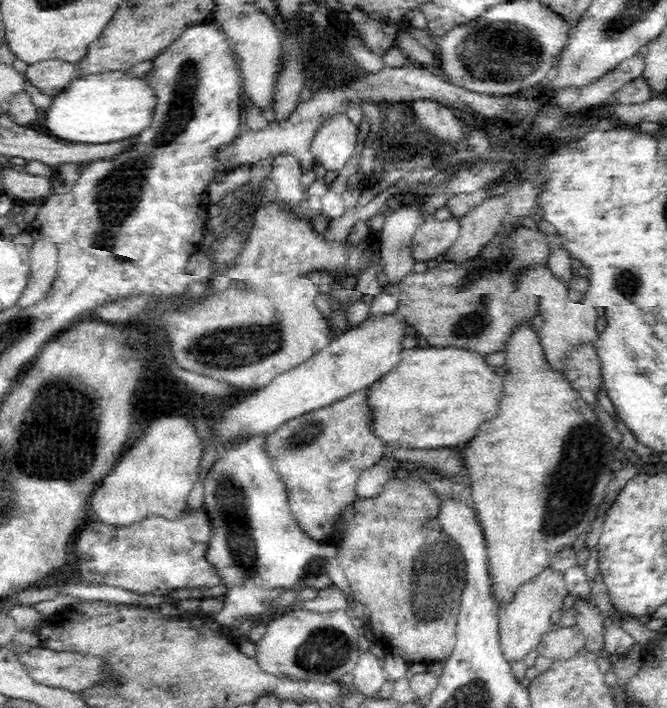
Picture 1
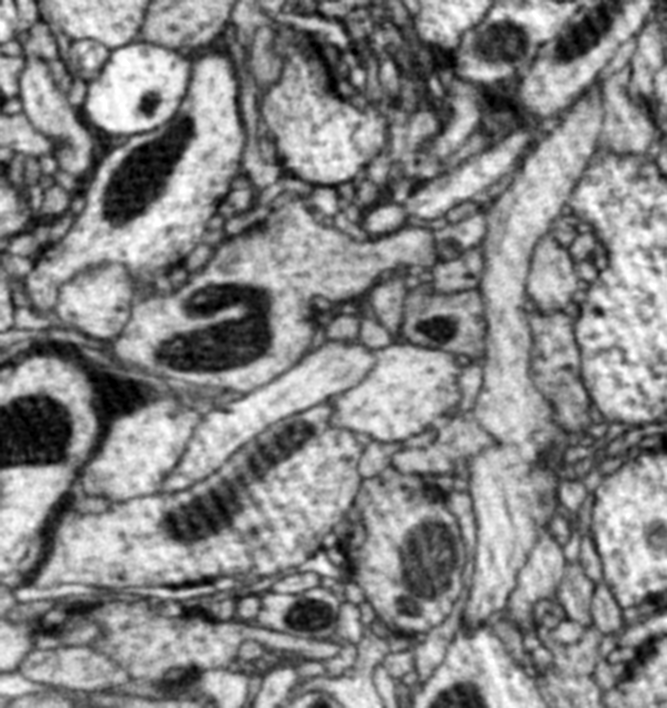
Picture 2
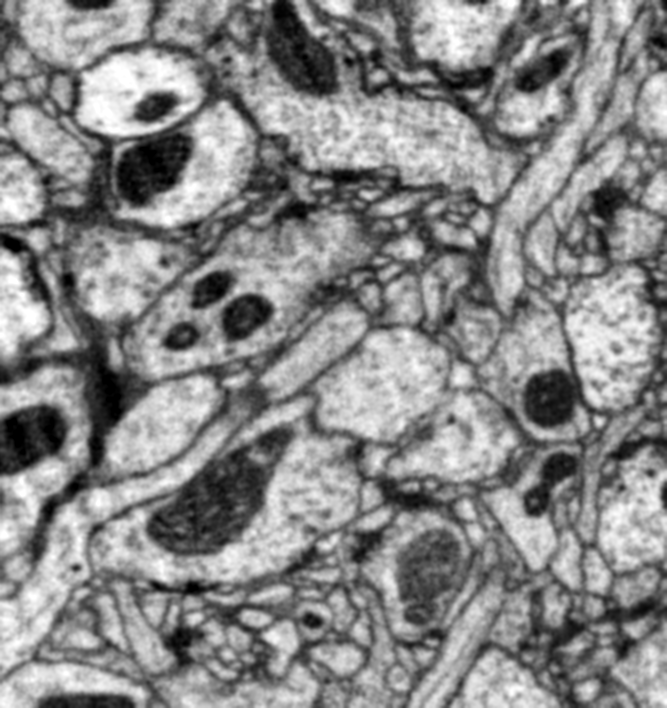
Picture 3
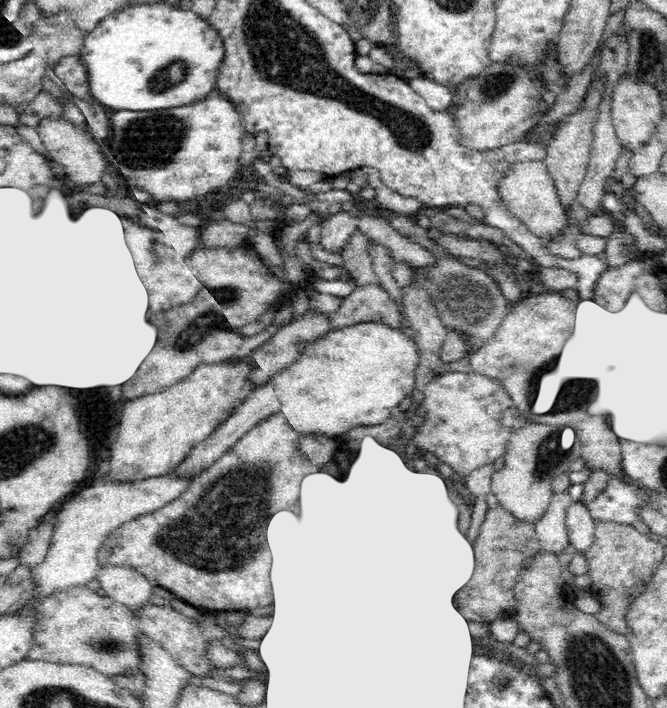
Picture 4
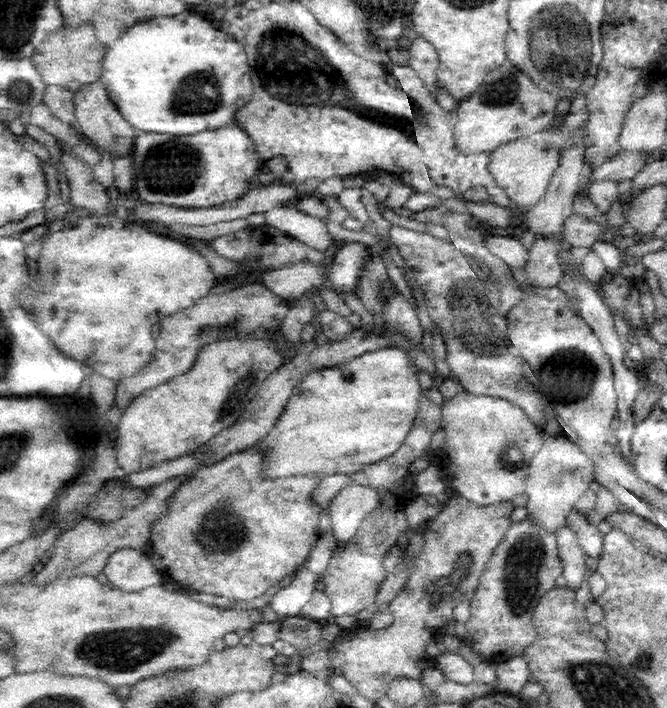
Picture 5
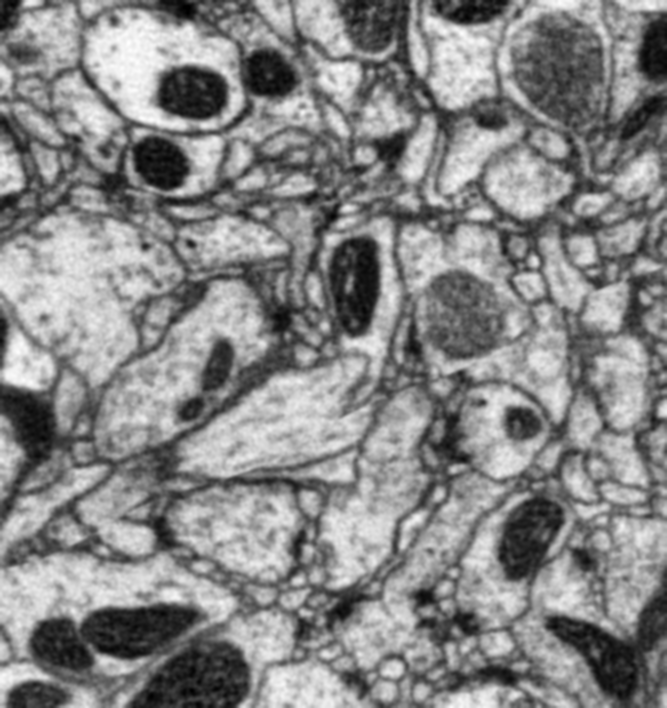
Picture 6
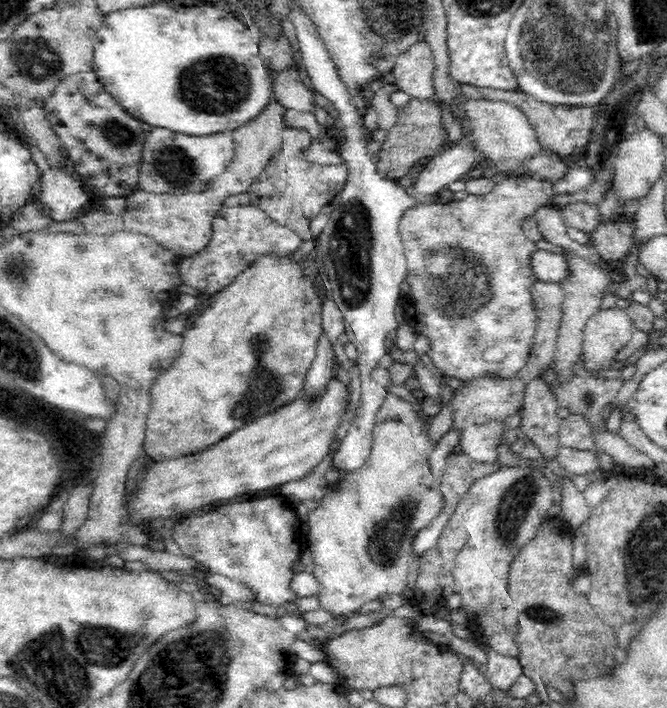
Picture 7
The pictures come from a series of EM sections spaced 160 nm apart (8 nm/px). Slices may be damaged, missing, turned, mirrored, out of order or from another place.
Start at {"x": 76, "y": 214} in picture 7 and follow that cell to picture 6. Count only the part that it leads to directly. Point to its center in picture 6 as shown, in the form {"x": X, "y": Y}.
{"x": 47, "y": 158}

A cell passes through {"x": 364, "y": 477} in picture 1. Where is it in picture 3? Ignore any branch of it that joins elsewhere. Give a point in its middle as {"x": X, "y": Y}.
{"x": 374, "y": 460}

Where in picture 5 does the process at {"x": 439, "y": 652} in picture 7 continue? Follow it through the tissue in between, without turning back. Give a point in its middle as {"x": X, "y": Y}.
{"x": 458, "y": 545}

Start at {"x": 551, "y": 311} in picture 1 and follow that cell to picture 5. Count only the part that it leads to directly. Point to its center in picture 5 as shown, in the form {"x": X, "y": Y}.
{"x": 524, "y": 167}

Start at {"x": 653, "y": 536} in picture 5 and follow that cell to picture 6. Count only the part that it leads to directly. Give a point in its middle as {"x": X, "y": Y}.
{"x": 611, "y": 491}

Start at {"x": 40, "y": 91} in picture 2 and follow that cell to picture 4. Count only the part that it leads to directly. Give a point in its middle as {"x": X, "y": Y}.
{"x": 69, "y": 145}

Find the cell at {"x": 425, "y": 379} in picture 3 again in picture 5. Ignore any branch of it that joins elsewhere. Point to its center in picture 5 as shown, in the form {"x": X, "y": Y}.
{"x": 340, "y": 420}

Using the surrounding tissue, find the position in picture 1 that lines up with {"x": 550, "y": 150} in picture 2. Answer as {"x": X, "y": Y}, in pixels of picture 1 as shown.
{"x": 547, "y": 152}

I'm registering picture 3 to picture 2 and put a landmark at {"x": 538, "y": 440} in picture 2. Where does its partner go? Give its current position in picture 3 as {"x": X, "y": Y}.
{"x": 527, "y": 447}

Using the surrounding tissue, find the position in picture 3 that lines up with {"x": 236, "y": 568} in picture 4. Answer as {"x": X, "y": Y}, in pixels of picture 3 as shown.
{"x": 218, "y": 547}

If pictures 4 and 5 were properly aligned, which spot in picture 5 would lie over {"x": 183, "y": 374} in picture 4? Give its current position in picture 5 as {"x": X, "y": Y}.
{"x": 186, "y": 377}

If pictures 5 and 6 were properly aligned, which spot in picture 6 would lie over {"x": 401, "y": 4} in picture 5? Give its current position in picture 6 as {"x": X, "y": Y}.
{"x": 393, "y": 17}

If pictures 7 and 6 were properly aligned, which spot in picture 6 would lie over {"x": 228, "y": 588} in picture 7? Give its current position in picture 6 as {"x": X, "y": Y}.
{"x": 244, "y": 571}

